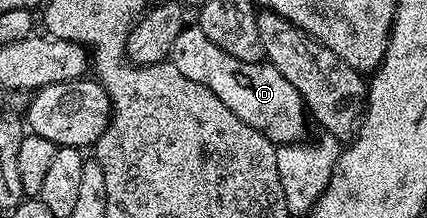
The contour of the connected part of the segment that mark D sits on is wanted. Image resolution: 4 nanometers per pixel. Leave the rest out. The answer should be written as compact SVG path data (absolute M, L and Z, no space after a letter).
M197 24L184 25L183 30L173 40L171 57L169 59L181 76L194 80L196 84L205 84L233 116L245 120L249 128L257 128L269 141L276 144L290 144L304 137L303 129L309 123L309 114L303 104L303 97L277 72L270 62L246 62L237 60L237 56L229 56Z

